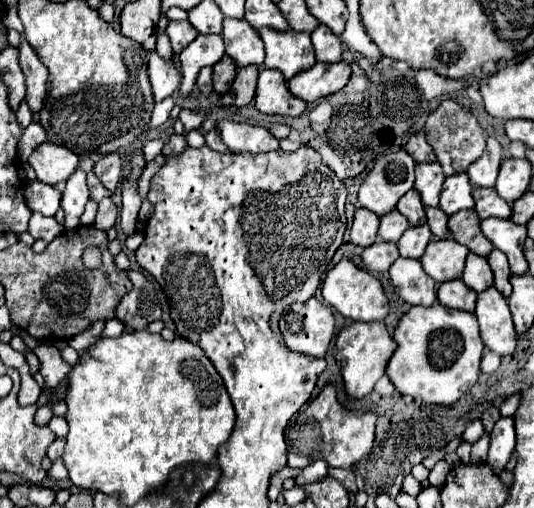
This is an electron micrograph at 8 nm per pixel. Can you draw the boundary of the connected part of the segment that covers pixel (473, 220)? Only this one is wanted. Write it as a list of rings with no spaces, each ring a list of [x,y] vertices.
[[[473,209],[457,211],[455,215],[449,217],[449,231],[457,243],[469,247],[469,251],[473,251],[481,257],[487,257],[493,249],[493,243],[489,239],[485,239],[479,223],[481,221]]]

